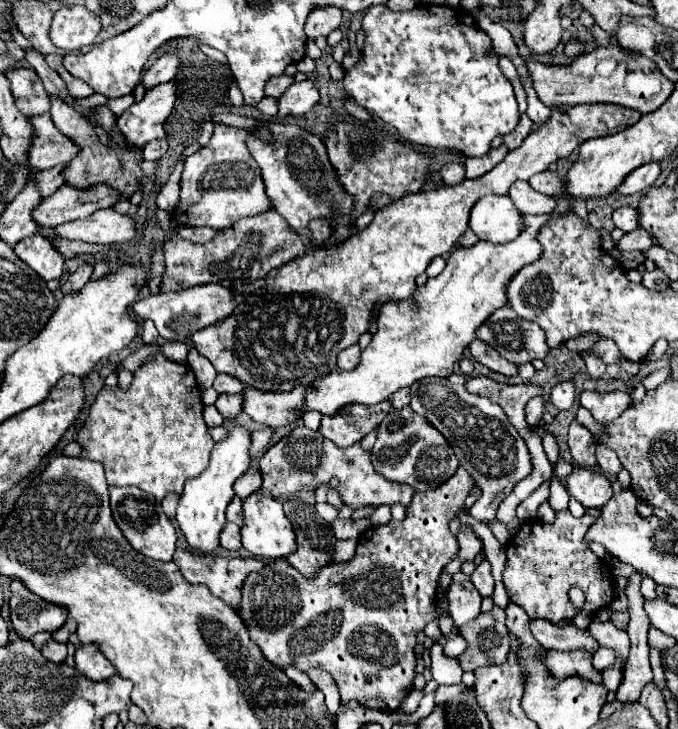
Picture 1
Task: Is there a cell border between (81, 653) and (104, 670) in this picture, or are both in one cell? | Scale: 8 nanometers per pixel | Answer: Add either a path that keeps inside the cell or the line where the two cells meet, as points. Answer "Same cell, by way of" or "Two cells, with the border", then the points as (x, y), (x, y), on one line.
Same cell, by way of (96, 670)

